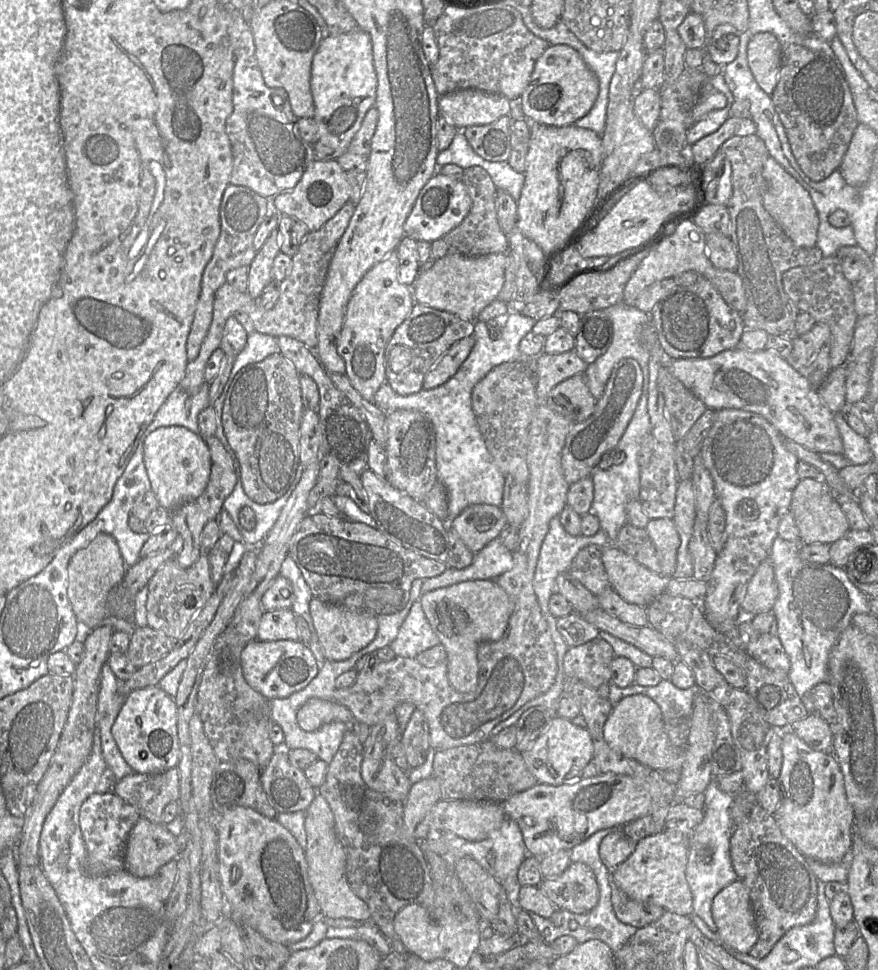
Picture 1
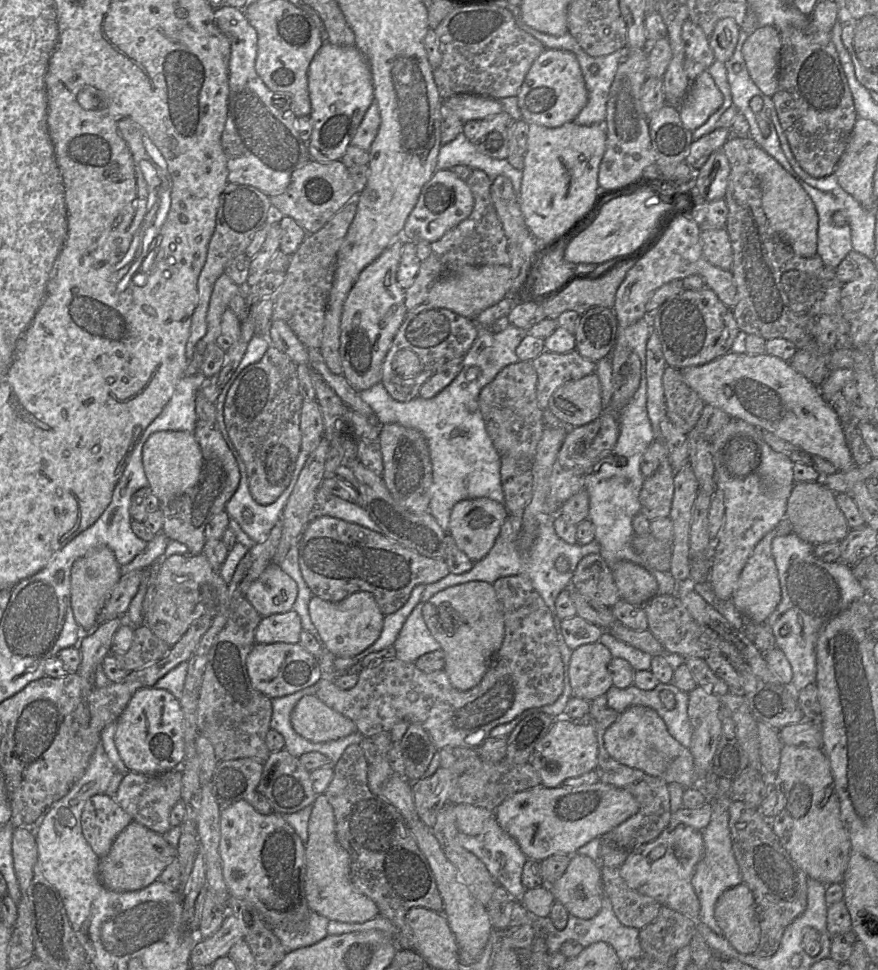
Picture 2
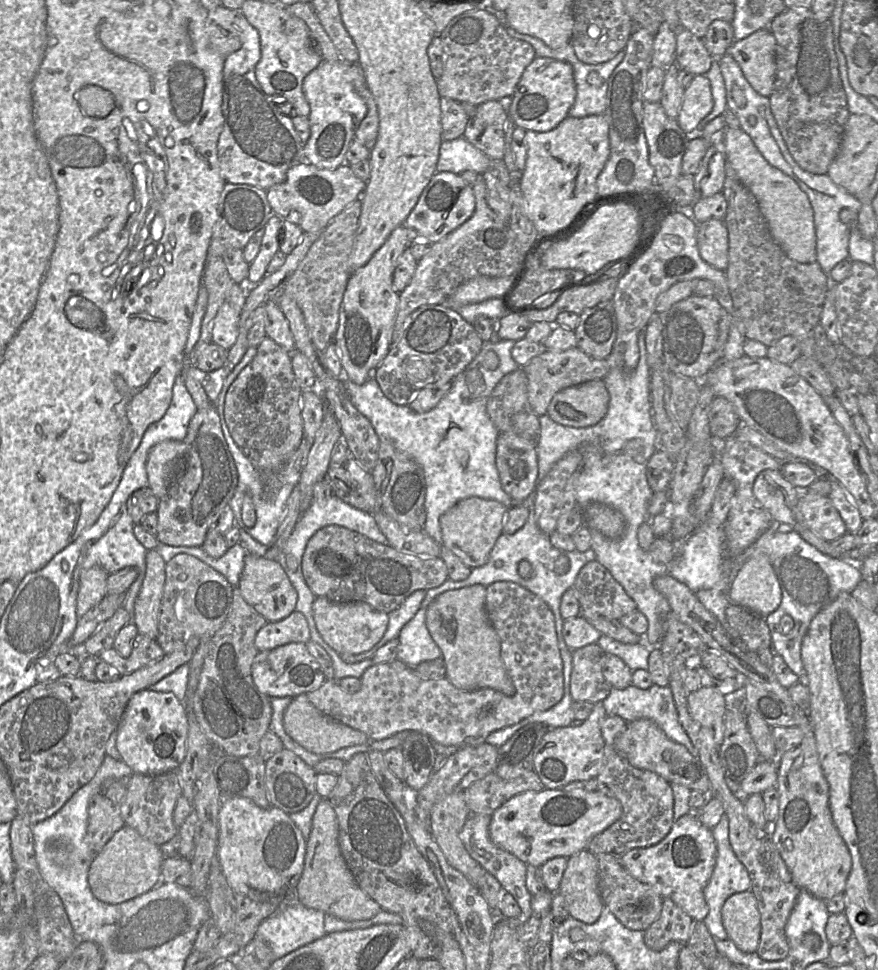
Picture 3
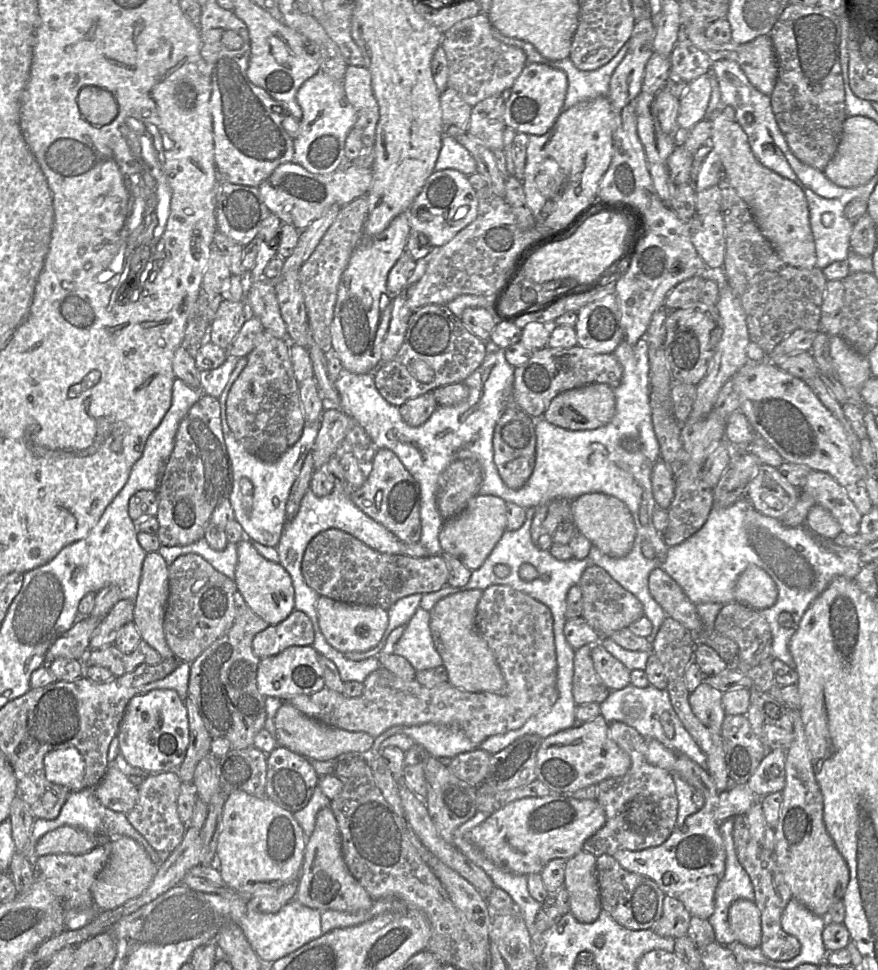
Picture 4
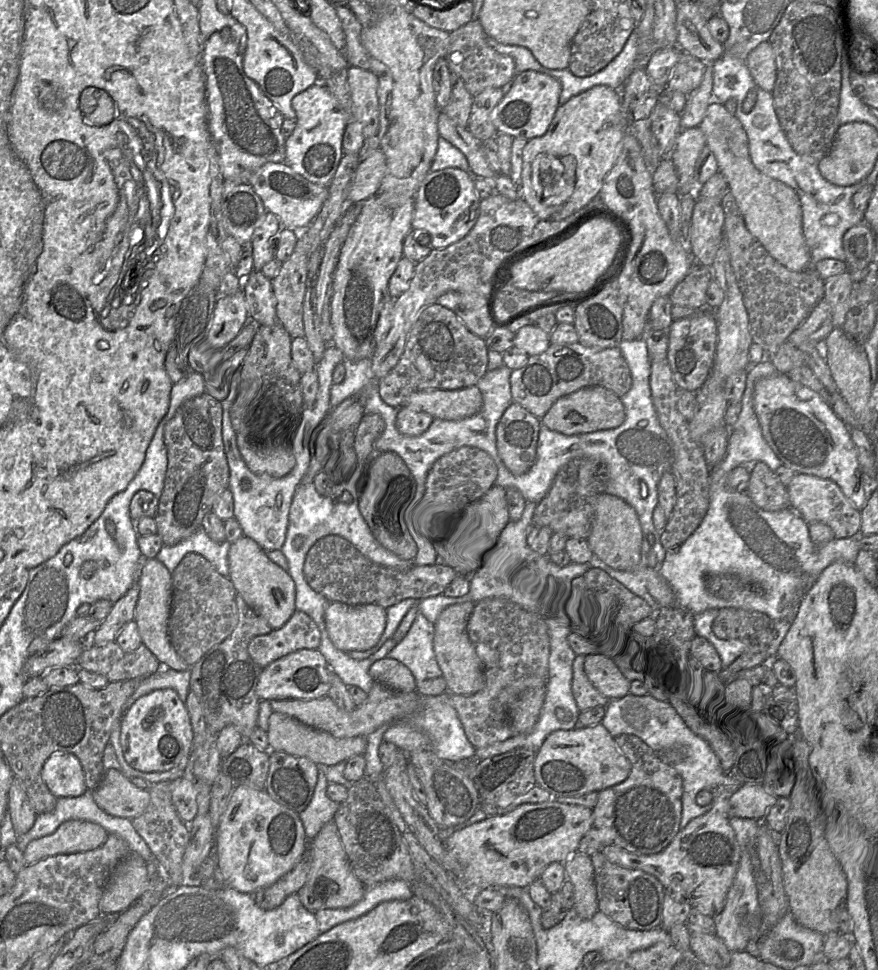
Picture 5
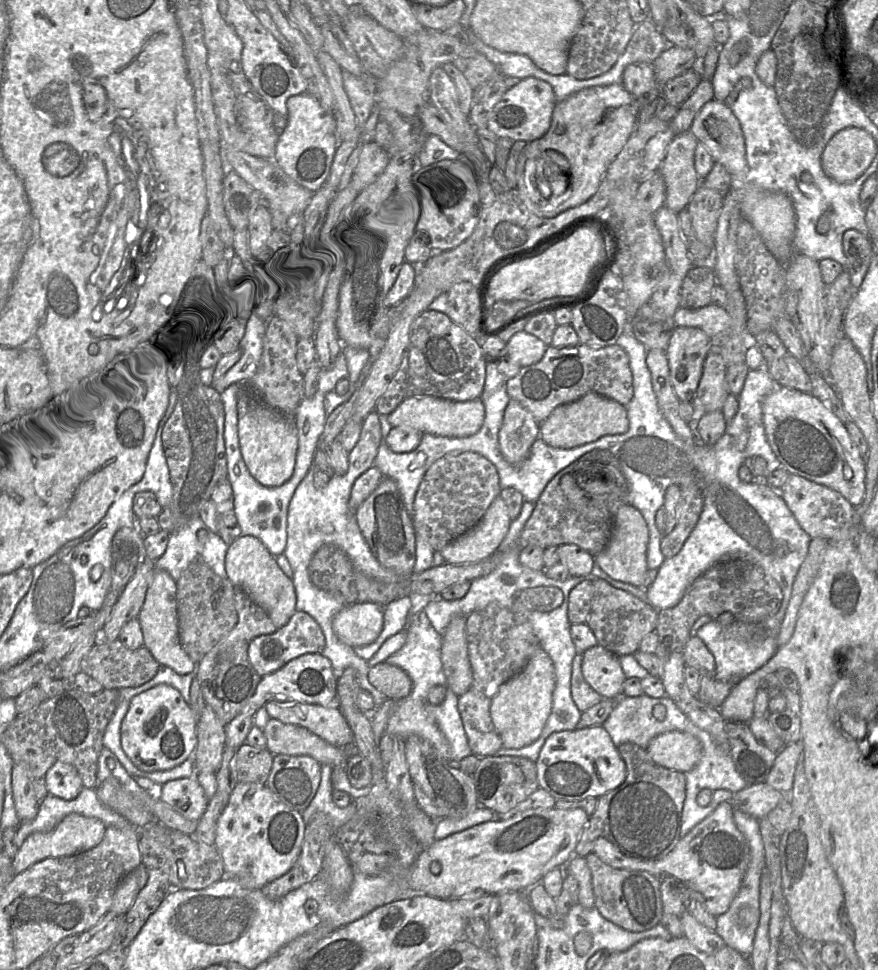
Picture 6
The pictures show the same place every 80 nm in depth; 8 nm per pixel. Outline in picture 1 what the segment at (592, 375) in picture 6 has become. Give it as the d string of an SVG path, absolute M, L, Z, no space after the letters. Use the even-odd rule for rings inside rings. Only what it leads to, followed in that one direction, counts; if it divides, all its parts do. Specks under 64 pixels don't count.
M575 350L560 354L542 352L533 359L536 395L545 402L551 390L564 380L584 374L588 364Z

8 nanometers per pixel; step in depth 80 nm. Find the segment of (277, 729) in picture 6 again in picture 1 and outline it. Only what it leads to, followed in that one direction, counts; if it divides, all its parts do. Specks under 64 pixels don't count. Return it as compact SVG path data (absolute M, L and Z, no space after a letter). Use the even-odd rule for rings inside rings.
M310 698L298 711L297 723L307 732L319 729L331 722L343 722L352 725L355 722L353 714L345 706L320 698Z

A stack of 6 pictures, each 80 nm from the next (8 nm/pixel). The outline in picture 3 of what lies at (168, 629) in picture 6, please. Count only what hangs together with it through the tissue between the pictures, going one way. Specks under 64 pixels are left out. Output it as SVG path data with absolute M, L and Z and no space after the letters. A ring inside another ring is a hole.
M157 550L146 553L146 572L136 597L132 622L138 633L156 639L158 618L165 584L165 564Z

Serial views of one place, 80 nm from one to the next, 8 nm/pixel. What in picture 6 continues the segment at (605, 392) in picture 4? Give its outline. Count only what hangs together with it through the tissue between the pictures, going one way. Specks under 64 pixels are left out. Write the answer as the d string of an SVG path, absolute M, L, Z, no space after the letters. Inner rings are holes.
M590 392L575 402L560 405L540 424L540 438L549 446L570 449L594 442L602 436L624 434L629 429L626 407Z

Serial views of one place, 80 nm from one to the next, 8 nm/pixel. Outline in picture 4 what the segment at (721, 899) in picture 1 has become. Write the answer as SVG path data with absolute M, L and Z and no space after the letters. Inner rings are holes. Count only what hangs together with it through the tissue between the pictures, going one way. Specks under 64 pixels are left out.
M738 899L728 911L730 929L736 941L750 948L761 944L760 912L754 901Z

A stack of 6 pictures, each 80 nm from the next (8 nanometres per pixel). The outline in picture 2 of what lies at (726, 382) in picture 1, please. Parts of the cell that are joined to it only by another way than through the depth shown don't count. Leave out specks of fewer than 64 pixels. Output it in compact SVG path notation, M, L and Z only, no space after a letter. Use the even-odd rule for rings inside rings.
M729 351L706 364L685 367L680 370L680 374L705 404L722 409L731 418L746 421L759 429L766 430L800 447L811 456L818 455L831 462L838 471L846 471L856 465L846 442L843 423L834 409L822 396L819 387L798 373L788 361L767 353L749 355L746 352Z

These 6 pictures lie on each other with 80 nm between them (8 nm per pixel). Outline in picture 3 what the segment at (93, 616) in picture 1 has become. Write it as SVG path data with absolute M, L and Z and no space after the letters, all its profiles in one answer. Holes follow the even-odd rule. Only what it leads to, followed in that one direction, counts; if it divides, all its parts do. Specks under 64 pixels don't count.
M97 566L82 570L76 599L78 618L95 607L107 595L108 576L105 570Z

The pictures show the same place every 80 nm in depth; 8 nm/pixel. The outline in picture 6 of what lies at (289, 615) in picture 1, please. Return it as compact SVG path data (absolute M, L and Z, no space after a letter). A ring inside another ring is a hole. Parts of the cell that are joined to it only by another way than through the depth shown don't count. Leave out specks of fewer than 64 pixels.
M296 610L287 624L274 633L254 638L248 646L248 658L255 671L263 677L279 670L289 661L301 655L322 653L325 643L322 629L315 619L305 612Z

